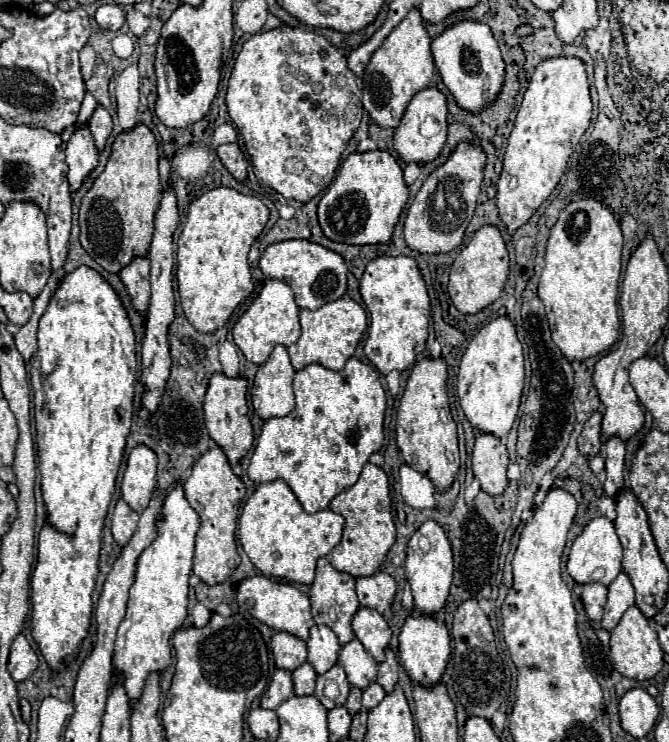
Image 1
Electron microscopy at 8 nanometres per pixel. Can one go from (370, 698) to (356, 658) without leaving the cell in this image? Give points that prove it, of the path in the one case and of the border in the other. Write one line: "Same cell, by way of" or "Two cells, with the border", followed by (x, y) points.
Two cells, with the border (363, 691), (366, 688), (368, 688), (370, 684), (373, 684), (376, 680)

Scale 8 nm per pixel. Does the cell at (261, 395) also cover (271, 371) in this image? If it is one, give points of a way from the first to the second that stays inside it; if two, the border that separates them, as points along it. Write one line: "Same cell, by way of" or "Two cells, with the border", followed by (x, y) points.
Same cell, by way of (267, 383)

